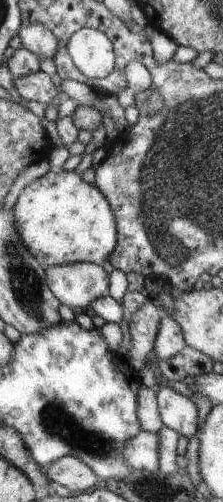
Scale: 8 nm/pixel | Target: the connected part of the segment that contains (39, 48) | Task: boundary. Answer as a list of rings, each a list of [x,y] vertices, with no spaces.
[[[29,23],[29,26],[21,26],[19,38],[21,38],[21,46],[39,56],[40,59],[55,60],[57,50],[61,50],[59,40],[41,24]]]

